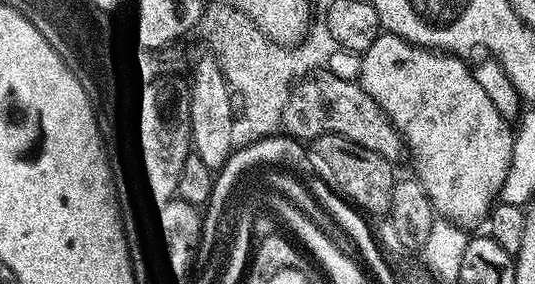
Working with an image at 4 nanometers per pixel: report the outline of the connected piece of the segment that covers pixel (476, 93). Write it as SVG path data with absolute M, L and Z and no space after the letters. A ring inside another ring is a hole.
M382 34L362 53L358 83L388 116L407 155L412 155L415 179L426 190L437 217L472 230L475 224L487 221L492 205L501 199L503 183L511 170L515 135L513 125L498 114L486 90L478 86L472 68L464 64L459 56L418 48L401 36Z

